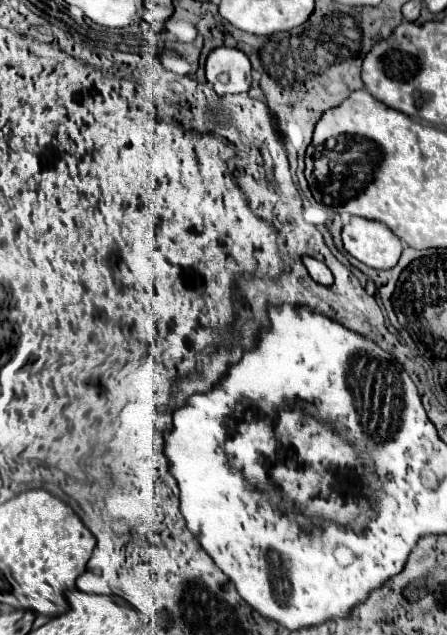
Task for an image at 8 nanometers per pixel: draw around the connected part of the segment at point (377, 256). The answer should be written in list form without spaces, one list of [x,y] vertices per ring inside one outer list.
[[[351,217],[343,227],[343,245],[361,263],[373,269],[391,269],[401,257],[401,241],[383,225]]]

